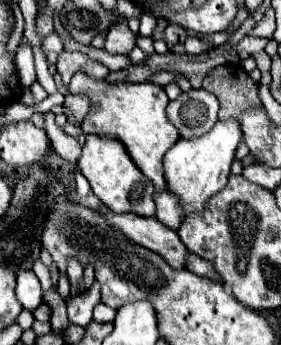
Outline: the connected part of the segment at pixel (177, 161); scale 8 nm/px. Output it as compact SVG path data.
M238 119L218 121L208 133L192 139L178 139L174 147L164 157L164 175L168 179L168 191L176 193L182 201L184 215L192 215L192 211L198 211L198 207L204 205L208 197L222 191L222 187L228 183L230 167L234 163L234 155L238 145L242 143L242 131Z

